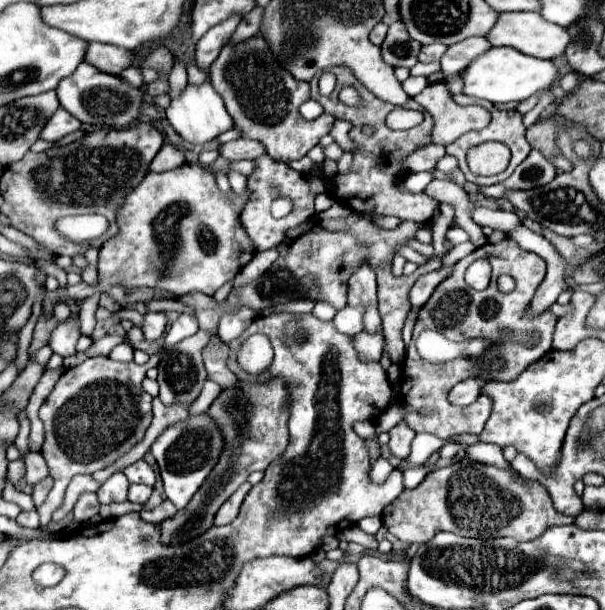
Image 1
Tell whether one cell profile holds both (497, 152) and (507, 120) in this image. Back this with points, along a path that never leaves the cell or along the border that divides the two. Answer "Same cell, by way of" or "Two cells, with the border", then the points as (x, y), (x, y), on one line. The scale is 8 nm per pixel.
Two cells, with the border (484, 177), (498, 175), (498, 173), (503, 173), (508, 168), (512, 158), (508, 146), (502, 142), (490, 141), (473, 146), (470, 150)

